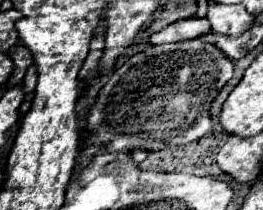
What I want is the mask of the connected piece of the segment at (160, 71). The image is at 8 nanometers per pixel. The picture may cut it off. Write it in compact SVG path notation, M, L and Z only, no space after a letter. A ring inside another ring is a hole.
M200 37L192 41L156 45L148 47L144 53L136 53L122 67L114 69L108 79L108 85L102 87L96 105L88 115L92 133L90 137L86 137L86 145L80 151L74 173L78 173L78 169L100 151L118 151L126 147L128 149L144 147L148 151L160 151L164 147L188 145L192 141L198 141L200 137L212 131L212 119L208 109L218 91L232 79L232 71L234 63L226 59L226 55L222 55L222 51L216 45L204 43Z

